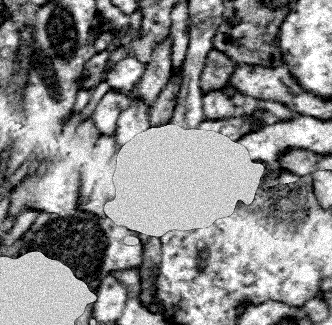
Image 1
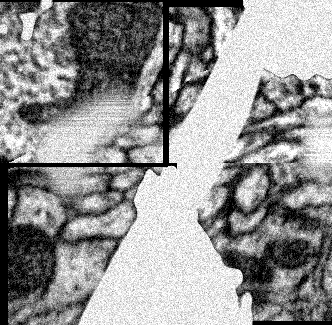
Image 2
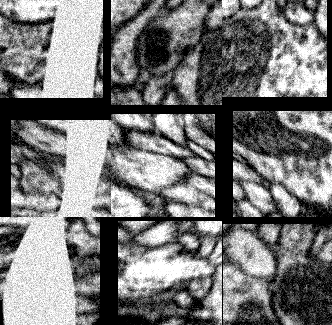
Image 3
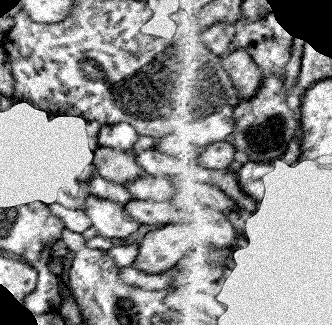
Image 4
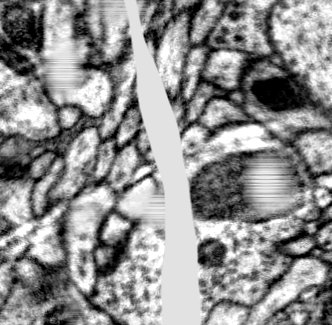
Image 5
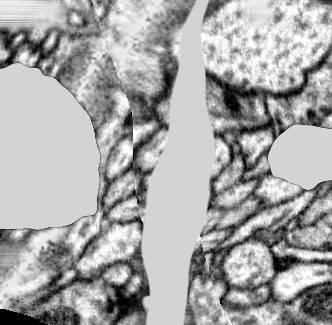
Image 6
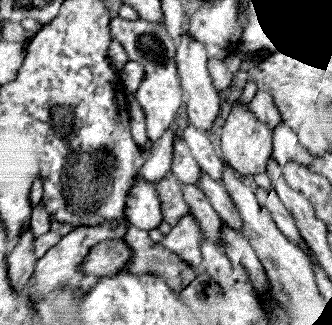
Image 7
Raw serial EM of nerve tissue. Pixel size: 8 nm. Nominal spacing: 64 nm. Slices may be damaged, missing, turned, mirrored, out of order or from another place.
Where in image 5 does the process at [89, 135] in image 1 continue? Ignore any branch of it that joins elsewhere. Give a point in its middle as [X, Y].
[48, 249]

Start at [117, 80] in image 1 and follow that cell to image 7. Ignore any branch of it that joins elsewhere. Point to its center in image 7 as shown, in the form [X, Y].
[246, 143]

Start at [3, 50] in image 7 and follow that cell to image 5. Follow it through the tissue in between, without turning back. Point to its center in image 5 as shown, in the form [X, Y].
[224, 322]

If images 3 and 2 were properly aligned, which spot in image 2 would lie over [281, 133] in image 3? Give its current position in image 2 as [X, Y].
[70, 106]

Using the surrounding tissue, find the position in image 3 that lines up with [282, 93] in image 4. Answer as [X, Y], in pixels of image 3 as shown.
[178, 11]

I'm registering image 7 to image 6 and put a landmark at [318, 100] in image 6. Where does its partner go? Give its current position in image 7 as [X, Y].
[237, 297]

